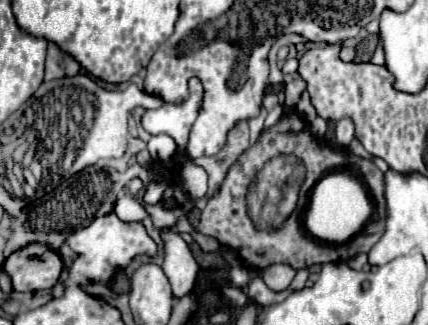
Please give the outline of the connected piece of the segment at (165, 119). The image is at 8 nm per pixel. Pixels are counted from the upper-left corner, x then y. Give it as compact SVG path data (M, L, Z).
M191 78L189 80L189 88L191 88L191 96L187 102L183 104L163 104L157 110L147 110L143 114L143 128L151 134L169 134L171 138L175 138L177 146L179 146L179 162L183 158L187 158L185 154L185 144L187 144L187 136L189 130L197 118L197 110L201 104L201 96L203 96L203 86L199 80Z

